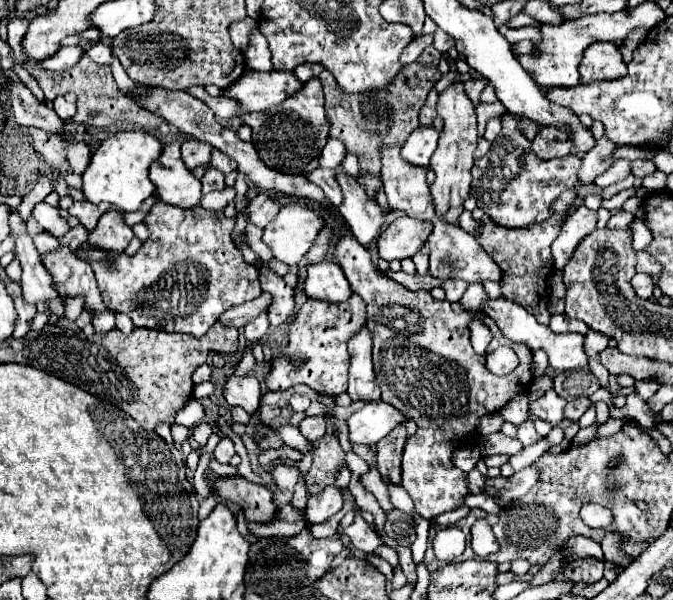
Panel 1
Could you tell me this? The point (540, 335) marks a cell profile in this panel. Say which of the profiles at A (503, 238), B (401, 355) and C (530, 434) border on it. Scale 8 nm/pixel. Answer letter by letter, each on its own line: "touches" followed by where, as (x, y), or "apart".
A: touches (526, 309)
B: touches (504, 334)
C: apart

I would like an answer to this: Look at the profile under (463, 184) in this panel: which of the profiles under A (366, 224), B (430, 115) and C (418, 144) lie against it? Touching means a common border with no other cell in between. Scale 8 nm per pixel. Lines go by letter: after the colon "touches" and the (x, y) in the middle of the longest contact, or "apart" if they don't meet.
A: apart
B: touches (438, 112)
C: touches (435, 149)

